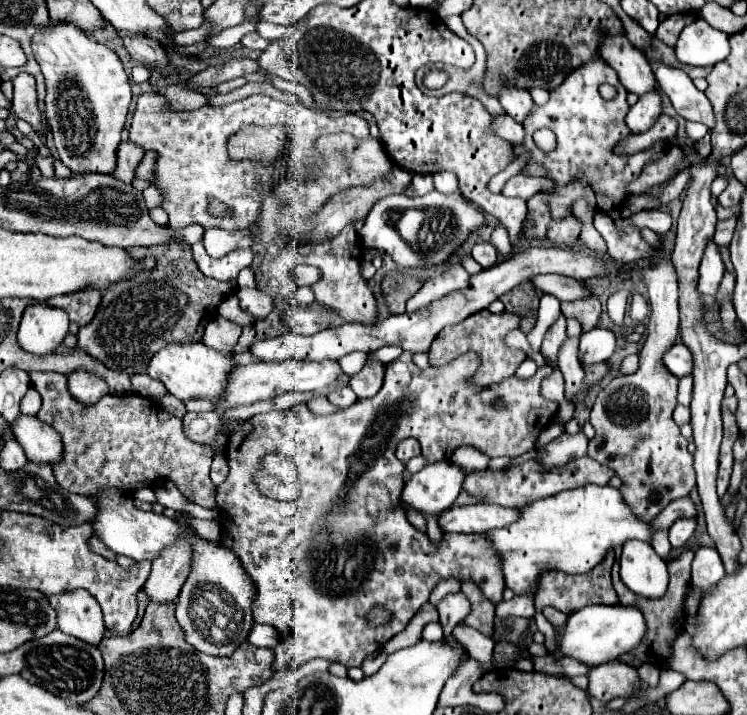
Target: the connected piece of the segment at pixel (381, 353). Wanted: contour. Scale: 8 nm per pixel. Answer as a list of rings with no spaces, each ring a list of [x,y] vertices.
[[[383,346],[375,352],[371,352],[369,358],[373,358],[373,362],[381,362],[381,364],[389,364],[391,360],[395,360],[403,350],[399,346]]]

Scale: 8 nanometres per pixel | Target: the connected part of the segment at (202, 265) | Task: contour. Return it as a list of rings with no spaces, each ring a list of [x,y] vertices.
[[[203,241],[192,246],[192,256],[199,270],[215,280],[233,280],[243,268],[251,266],[253,262],[251,250],[233,250],[221,258],[211,258],[203,246]]]

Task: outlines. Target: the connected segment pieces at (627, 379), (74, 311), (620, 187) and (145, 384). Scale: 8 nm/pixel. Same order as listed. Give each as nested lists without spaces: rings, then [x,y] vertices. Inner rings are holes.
[[[663,246],[653,248],[653,256],[643,260],[643,284],[649,292],[649,306],[651,316],[647,320],[647,336],[643,350],[639,352],[639,368],[635,374],[613,378],[599,394],[591,410],[591,424],[595,428],[595,438],[589,440],[589,452],[587,456],[597,460],[603,466],[609,466],[619,478],[621,486],[619,492],[625,500],[625,504],[631,508],[637,520],[651,522],[669,502],[689,496],[689,492],[697,486],[695,484],[695,470],[693,470],[693,454],[687,450],[687,440],[681,436],[679,426],[673,422],[673,410],[677,406],[677,384],[679,378],[671,376],[667,368],[663,368],[661,356],[667,352],[669,346],[673,346],[677,334],[679,334],[679,308],[677,308],[677,272],[669,256],[665,256]]]
[[[83,288],[71,294],[61,294],[61,296],[53,296],[51,300],[47,300],[49,306],[57,306],[63,308],[69,314],[71,322],[77,322],[79,326],[85,326],[93,320],[99,304],[103,298],[103,290],[101,288]]]
[[[603,62],[603,64],[587,64],[587,68],[579,68],[579,72],[571,72],[571,80],[565,80],[559,88],[551,90],[549,102],[545,106],[535,106],[535,112],[531,112],[531,118],[523,122],[523,128],[527,132],[527,142],[513,146],[515,158],[523,150],[531,150],[531,160],[547,166],[553,178],[553,188],[547,194],[551,196],[549,204],[555,218],[563,218],[571,214],[571,204],[577,198],[587,198],[587,202],[597,212],[617,208],[627,196],[625,184],[641,172],[645,162],[651,162],[663,156],[665,142],[657,142],[651,150],[637,152],[633,156],[613,154],[613,146],[619,140],[629,136],[625,126],[627,110],[629,110],[627,92],[619,84],[615,70],[607,62]],[[605,82],[617,90],[617,96],[613,100],[605,100],[599,94],[599,86]],[[539,128],[549,128],[555,132],[557,136],[555,150],[543,152],[533,142],[533,134]]]
[[[135,374],[133,376],[133,388],[137,394],[151,398],[155,402],[159,402],[163,396],[167,396],[167,388],[161,382],[149,378],[147,374]]]

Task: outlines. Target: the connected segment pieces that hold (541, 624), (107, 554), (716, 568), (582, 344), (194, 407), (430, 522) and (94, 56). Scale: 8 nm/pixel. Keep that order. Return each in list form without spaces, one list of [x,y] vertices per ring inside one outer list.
[[[535,612],[533,618],[535,618],[535,624],[537,624],[537,630],[545,636],[545,646],[549,648],[549,652],[555,652],[557,650],[557,640],[555,640],[553,626],[547,622],[547,618],[541,612]]]
[[[91,536],[87,544],[89,544],[89,548],[91,548],[93,552],[101,554],[103,558],[107,558],[107,560],[117,560],[117,556],[115,556],[115,554],[113,554],[113,552],[111,552],[111,550],[109,550],[109,548],[107,548],[107,546],[97,538],[97,536]]]
[[[711,546],[697,548],[693,560],[693,572],[691,572],[693,586],[701,588],[701,594],[707,594],[723,576],[725,576],[725,568],[715,548]]]
[[[593,328],[583,332],[579,338],[579,362],[581,366],[591,366],[607,362],[615,350],[615,334],[605,328]]]
[[[191,398],[191,400],[185,400],[185,408],[187,408],[187,410],[191,410],[191,412],[215,410],[213,402],[209,402],[209,400],[201,400],[201,398]]]
[[[425,515],[427,521],[427,535],[432,542],[439,542],[442,539],[443,533],[438,526],[437,517]]]
[[[53,20],[47,26],[37,26],[37,32],[33,34],[31,40],[31,48],[45,76],[45,86],[47,86],[45,114],[51,126],[59,160],[67,168],[71,168],[73,174],[79,172],[111,174],[115,170],[115,148],[119,146],[121,128],[125,124],[125,116],[131,104],[131,86],[119,56],[101,42],[97,42],[93,36],[89,36],[77,24],[53,22]]]

